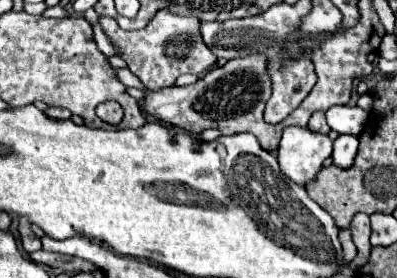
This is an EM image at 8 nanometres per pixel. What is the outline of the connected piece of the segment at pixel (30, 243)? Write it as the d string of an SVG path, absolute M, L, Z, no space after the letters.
M21 225L19 233L21 233L21 245L27 253L33 253L33 251L41 249L41 241L39 241L39 237L35 237L35 233L31 231L29 225Z

